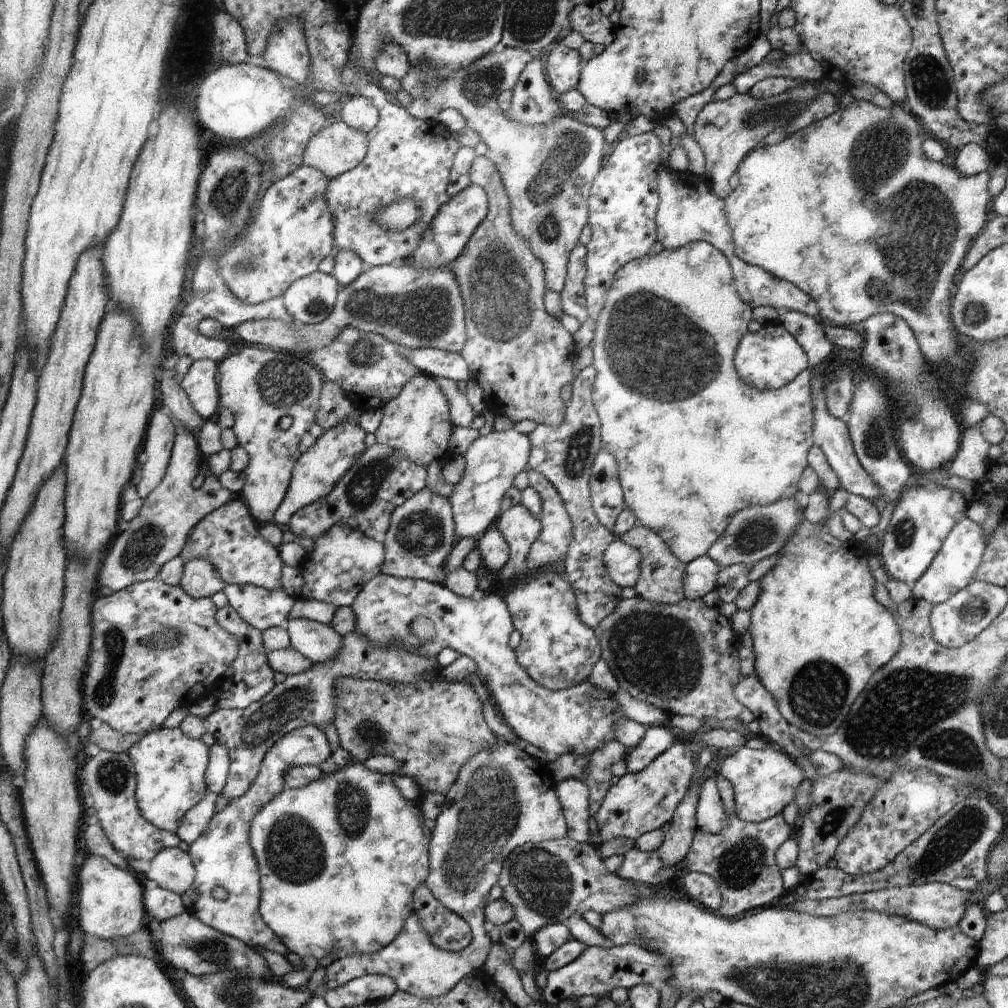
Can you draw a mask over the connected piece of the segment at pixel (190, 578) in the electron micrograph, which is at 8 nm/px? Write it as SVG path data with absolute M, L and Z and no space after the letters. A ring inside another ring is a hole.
M196 559L185 563L183 575L179 585L182 590L192 598L208 597L223 591L227 585L209 562L204 559Z

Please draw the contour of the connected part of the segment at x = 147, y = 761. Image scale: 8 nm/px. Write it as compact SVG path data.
M162 727L146 733L127 753L136 773L135 797L140 814L160 830L175 833L186 812L196 806L208 792L204 777L209 761L209 748L201 740L185 735L179 728Z

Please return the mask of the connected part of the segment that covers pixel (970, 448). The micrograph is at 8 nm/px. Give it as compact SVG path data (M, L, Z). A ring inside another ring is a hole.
M984 422L962 428L961 441L956 456L952 459L949 474L973 480L975 483L987 471L987 450L990 443L983 437L981 428Z

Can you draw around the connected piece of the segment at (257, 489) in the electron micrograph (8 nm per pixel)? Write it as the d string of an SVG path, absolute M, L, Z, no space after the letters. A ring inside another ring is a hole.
M246 345L243 352L228 356L221 361L217 374L220 408L230 408L233 412L236 418L233 431L238 439L238 446L242 446L250 456L250 462L243 470L245 483L239 496L246 502L248 510L258 523L272 523L276 509L284 500L289 487L296 459L301 455L298 450L300 439L315 422L324 383L322 374L306 358L255 345ZM282 416L290 416L293 420L291 427L287 430L276 427Z

